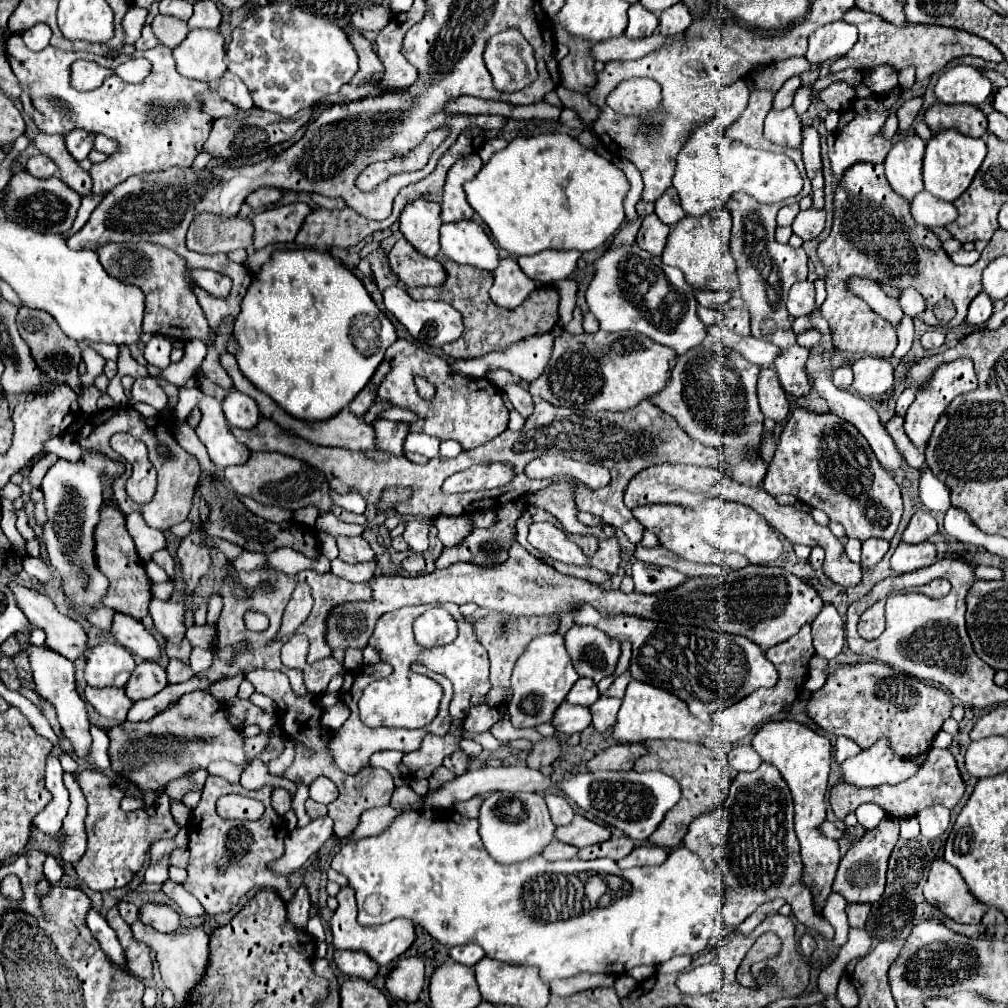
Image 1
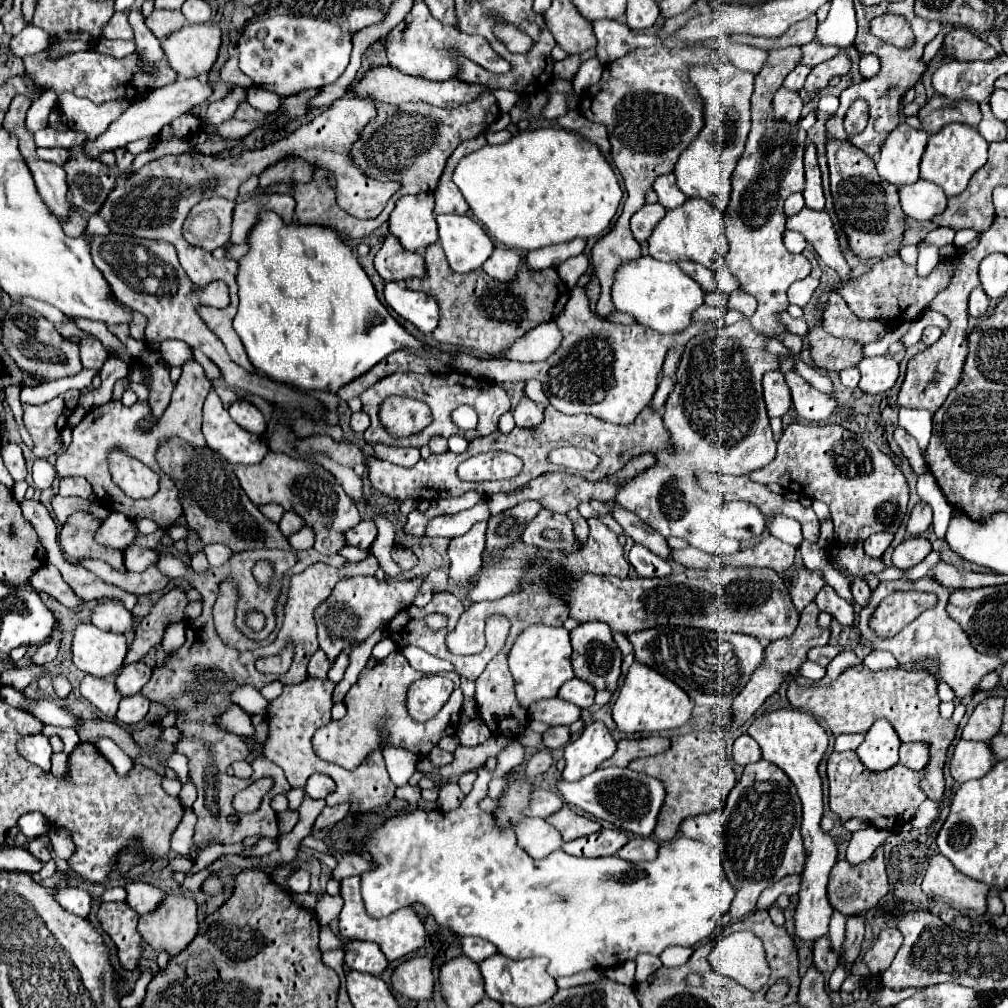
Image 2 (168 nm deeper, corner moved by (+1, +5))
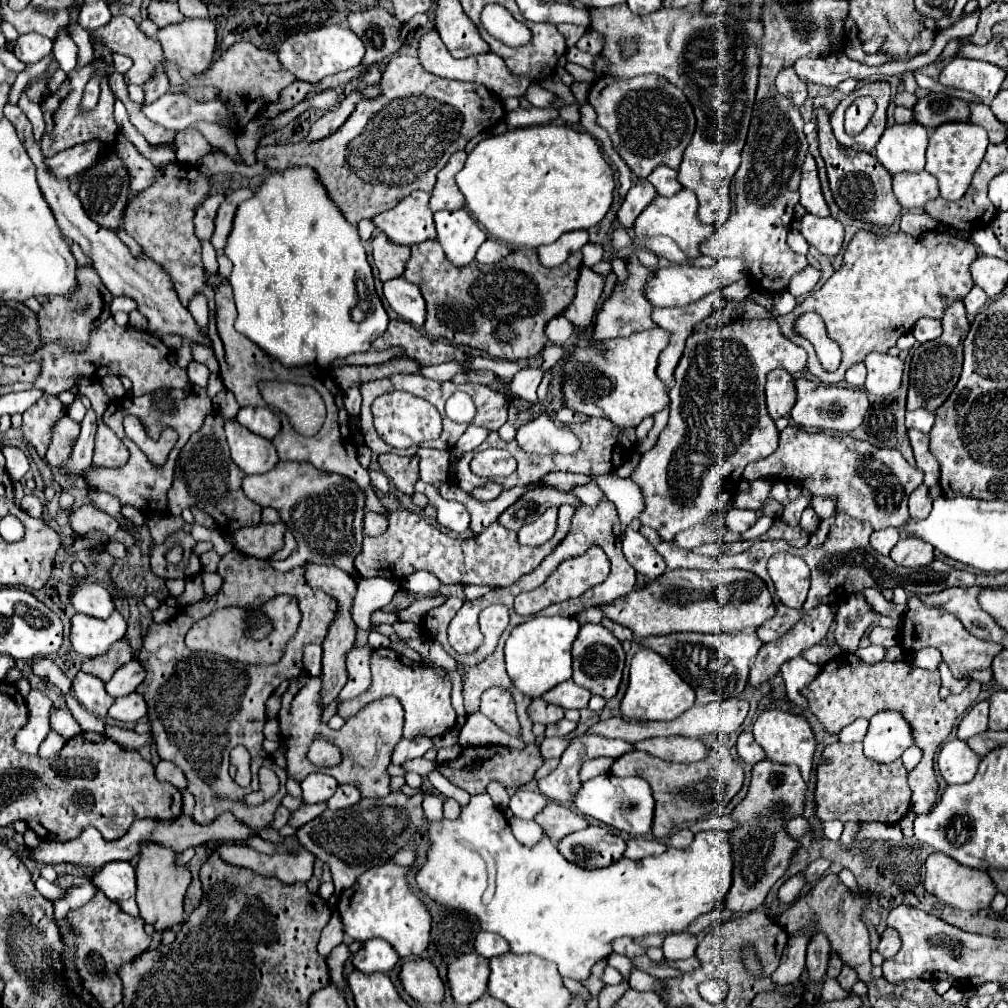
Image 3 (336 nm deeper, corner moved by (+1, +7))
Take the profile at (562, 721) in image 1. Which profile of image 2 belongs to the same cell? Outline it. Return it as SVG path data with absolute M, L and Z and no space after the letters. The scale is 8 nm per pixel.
M559 697L545 699L541 703L535 703L529 711L531 719L543 721L547 725L571 725L581 717L581 709L573 703L567 703Z

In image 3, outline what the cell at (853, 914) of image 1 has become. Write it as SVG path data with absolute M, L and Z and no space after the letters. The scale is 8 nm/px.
M843 969L841 975L837 977L837 981L839 981L839 985L841 985L845 991L851 991L853 983L857 981L857 973L853 973L851 969Z

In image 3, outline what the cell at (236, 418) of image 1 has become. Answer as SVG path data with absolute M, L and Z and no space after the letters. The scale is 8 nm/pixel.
M245 407L239 411L237 421L265 439L273 439L281 433L279 415L275 415L269 407Z

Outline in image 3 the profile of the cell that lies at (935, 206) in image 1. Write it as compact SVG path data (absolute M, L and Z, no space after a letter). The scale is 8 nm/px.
M927 171L893 175L893 191L903 209L923 209L927 201L939 197L937 179Z

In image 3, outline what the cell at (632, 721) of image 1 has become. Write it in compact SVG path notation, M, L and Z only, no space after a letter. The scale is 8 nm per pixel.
M641 647L631 659L629 689L621 701L621 713L635 721L673 721L695 703L695 691L655 651Z

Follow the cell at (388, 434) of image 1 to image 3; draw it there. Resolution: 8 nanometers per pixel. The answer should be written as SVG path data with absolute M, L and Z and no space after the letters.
M395 453L379 457L381 471L391 479L397 491L413 495L413 487L419 479L419 457L399 457Z

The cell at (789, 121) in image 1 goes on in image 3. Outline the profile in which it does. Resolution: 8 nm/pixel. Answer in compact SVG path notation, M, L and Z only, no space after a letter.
M785 67L779 71L775 87L781 95L787 95L797 107L801 107L803 101L807 99L807 83L801 81L791 67Z

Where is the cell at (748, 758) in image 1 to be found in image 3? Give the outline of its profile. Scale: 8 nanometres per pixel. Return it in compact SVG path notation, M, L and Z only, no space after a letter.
M743 731L743 733L739 735L739 739L737 739L737 753L739 753L739 757L741 757L745 763L751 763L751 765L755 765L755 763L759 763L759 761L765 759L765 751L763 751L763 747L755 741L755 737L753 737L751 731Z

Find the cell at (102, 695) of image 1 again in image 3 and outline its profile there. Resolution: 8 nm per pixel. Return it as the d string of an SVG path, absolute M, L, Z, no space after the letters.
M79 671L71 683L75 699L93 715L107 717L107 709L113 705L113 699L105 693L105 683L93 675Z

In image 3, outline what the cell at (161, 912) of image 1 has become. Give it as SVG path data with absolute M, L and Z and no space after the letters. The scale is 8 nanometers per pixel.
M111 861L95 871L91 883L101 889L111 901L115 901L125 913L139 917L135 903L135 873L129 861Z

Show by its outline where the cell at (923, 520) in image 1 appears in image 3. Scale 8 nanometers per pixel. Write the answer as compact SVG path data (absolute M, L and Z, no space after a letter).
M919 485L909 497L909 513L913 517L927 517L931 505L933 505L933 499L929 497L927 485Z

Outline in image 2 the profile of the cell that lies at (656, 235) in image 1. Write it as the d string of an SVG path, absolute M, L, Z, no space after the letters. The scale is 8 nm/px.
M645 203L631 219L631 231L633 231L633 237L639 241L639 243L645 243L651 233L653 233L653 227L659 225L659 221L665 217L665 209L659 205L659 203Z

